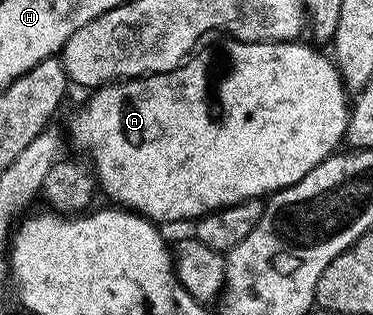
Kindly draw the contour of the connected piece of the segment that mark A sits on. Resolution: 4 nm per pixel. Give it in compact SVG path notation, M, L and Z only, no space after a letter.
M303 40L295 41L238 41L236 49L232 49L232 77L224 81L224 89L220 89L220 97L208 97L208 89L204 89L204 65L192 65L188 60L168 73L152 73L148 77L129 77L126 81L114 81L100 86L91 94L92 97L72 117L66 127L70 145L81 149L83 156L90 162L99 185L109 197L109 202L117 206L131 209L153 223L160 221L195 222L215 209L225 209L227 205L237 205L239 201L250 201L271 195L277 189L285 189L298 179L302 179L314 166L322 163L333 152L341 148L344 132L348 126L350 112L350 94L344 88L344 80L340 78L340 70L336 62L327 52L319 53L311 44L303 45Z

